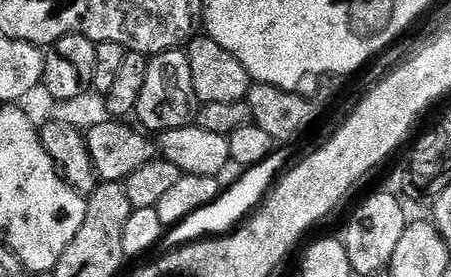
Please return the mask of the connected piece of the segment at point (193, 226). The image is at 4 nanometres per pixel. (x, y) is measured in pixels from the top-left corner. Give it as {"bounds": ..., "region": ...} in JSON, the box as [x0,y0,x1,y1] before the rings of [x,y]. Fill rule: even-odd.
{"bounds":[163,148,288,248],"region":[[[278,148],[270,157],[258,164],[246,168],[237,183],[227,188],[208,205],[190,213],[186,219],[178,225],[170,228],[164,236],[163,243],[166,248],[178,248],[180,245],[191,244],[192,241],[200,240],[208,236],[220,236],[229,233],[236,228],[261,202],[262,198],[273,185],[280,169],[288,157],[288,148]]]}

